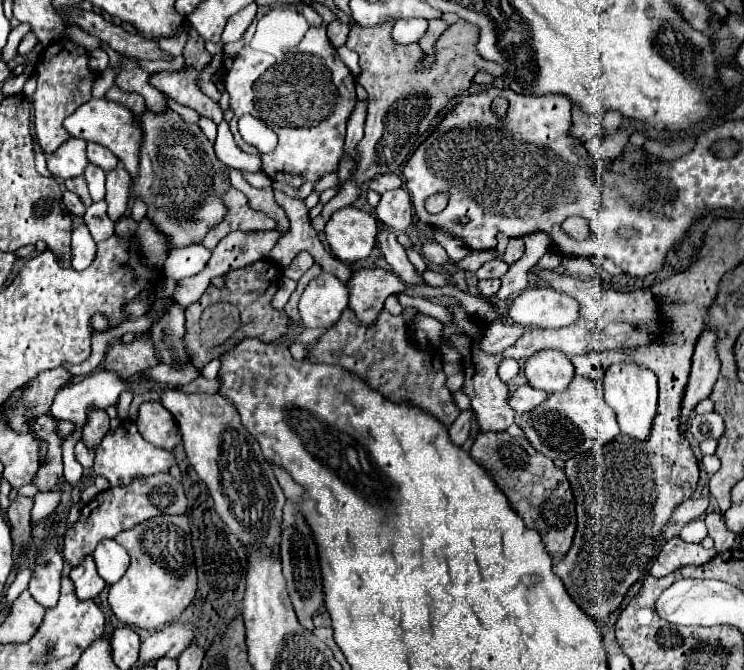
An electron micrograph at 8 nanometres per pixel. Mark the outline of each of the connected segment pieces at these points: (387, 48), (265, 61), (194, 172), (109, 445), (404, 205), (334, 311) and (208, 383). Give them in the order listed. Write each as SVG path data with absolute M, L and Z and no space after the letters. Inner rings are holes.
M392 20L372 28L355 24L349 32L346 46L358 52L360 56L360 74L356 80L366 88L370 96L366 134L358 144L360 164L356 164L356 172L352 180L340 186L338 194L328 204L324 204L320 216L312 220L312 226L316 230L324 230L326 222L336 210L350 206L358 198L360 182L402 168L406 160L416 152L416 148L436 130L438 120L446 112L448 104L470 88L476 72L490 70L490 74L502 76L502 68L498 64L480 60L480 56L476 56L474 44L476 44L478 28L466 20L458 20L450 24L446 32L438 38L434 46L436 60L428 68L422 66L424 52L418 44L396 44L392 40L392 26L394 26Z
M308 6L308 34L278 60L272 54L262 54L250 48L244 38L224 46L224 86L230 94L230 108L234 112L230 130L236 146L242 152L258 154L262 158L262 172L280 184L298 188L306 182L318 182L324 174L336 172L342 158L346 136L346 122L356 106L356 82L348 66L340 60L336 48L326 36L324 20ZM252 114L278 134L278 146L270 154L260 154L246 144L238 132L238 118Z
M174 110L164 112L162 116L156 116L152 112L144 112L140 118L140 124L144 128L144 144L140 152L140 176L134 180L136 198L146 200L148 204L148 218L154 220L154 224L170 236L172 246L190 246L204 238L208 228L216 224L216 220L224 218L224 206L220 204L220 196L224 194L224 188L230 188L228 174L222 170L224 164L216 158L212 144L206 140L204 132L198 124L186 124L180 114Z
M128 422L112 432L108 432L102 442L100 442L100 448L96 450L96 460L94 460L94 474L98 476L104 476L110 486L126 486L130 484L134 478L140 478L140 476L152 476L152 474L158 474L158 472L168 472L172 466L176 464L174 460L174 454L168 452L168 450L162 450L162 448L156 448L152 444L148 444L134 422Z
M404 188L382 194L375 212L379 221L390 228L406 229L413 223L412 202Z
M324 272L312 280L298 302L300 320L306 328L330 328L348 306L348 290L336 276Z
M200 375L190 384L179 386L178 390L182 390L182 392L186 394L216 393L220 389L220 387L221 387L221 381L219 377L213 380L208 380L204 378L202 375Z

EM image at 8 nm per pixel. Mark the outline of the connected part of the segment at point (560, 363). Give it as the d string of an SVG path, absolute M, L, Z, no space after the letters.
M544 350L526 362L526 378L532 388L540 388L546 394L564 392L574 380L574 366L562 352Z

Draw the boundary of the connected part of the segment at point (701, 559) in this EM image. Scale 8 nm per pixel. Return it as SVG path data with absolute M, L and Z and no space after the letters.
M678 536L672 540L666 540L658 552L658 556L654 558L652 566L650 566L650 574L660 578L660 576L668 576L670 572L684 568L684 566L700 566L708 560L712 560L712 556L716 554L716 550L706 550L700 544L686 544L682 542Z

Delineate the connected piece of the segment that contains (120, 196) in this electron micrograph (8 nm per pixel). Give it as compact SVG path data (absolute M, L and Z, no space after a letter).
M118 166L106 174L106 204L108 204L108 216L112 220L124 216L130 200L130 188L132 178L124 170L124 166Z

